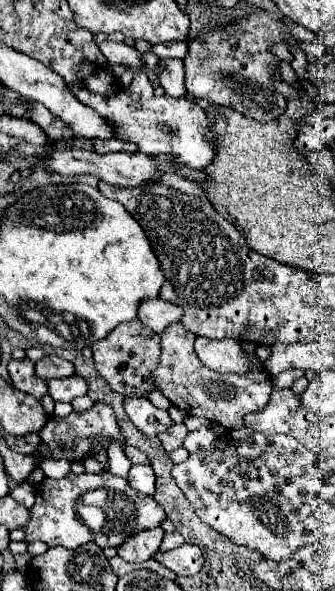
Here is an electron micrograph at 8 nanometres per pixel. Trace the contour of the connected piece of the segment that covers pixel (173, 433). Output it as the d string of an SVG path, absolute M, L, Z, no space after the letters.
M180 423L180 425L172 425L168 431L164 431L164 435L158 435L158 439L160 439L164 451L170 453L170 451L182 447L182 441L186 435L188 435L188 429L184 423Z

